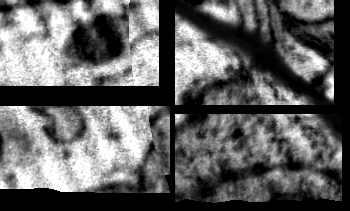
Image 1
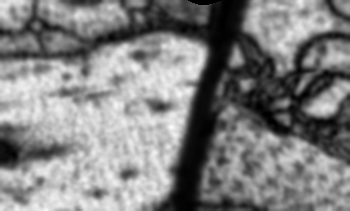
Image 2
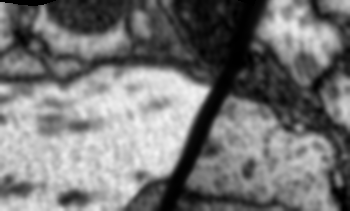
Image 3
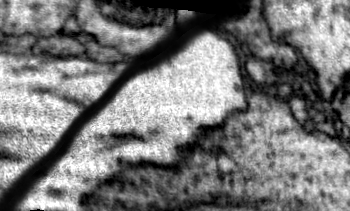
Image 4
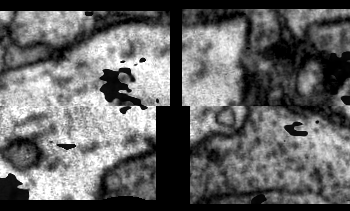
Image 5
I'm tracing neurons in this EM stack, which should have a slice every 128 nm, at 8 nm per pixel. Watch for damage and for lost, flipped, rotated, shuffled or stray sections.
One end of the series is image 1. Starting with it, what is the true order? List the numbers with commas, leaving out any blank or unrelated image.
1, 5, 2, 4, 3

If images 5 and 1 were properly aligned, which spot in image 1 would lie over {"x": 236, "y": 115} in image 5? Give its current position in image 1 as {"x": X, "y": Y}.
{"x": 238, "y": 69}

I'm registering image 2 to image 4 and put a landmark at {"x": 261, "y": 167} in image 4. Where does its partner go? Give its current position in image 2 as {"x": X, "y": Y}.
{"x": 227, "y": 169}

